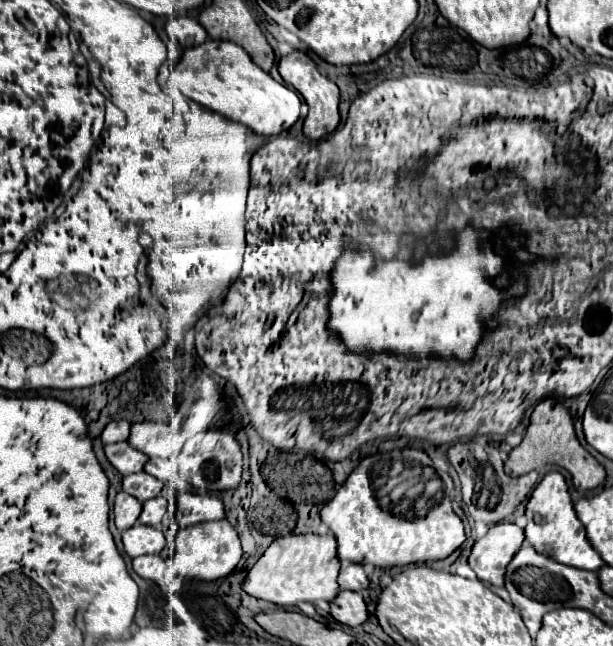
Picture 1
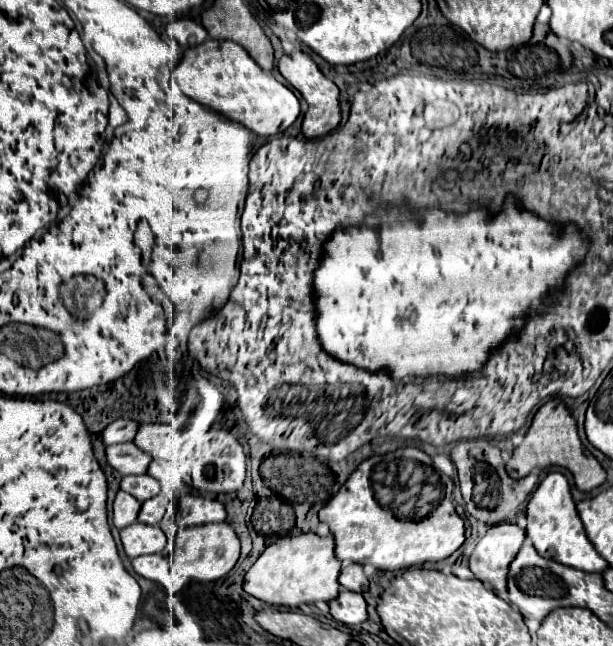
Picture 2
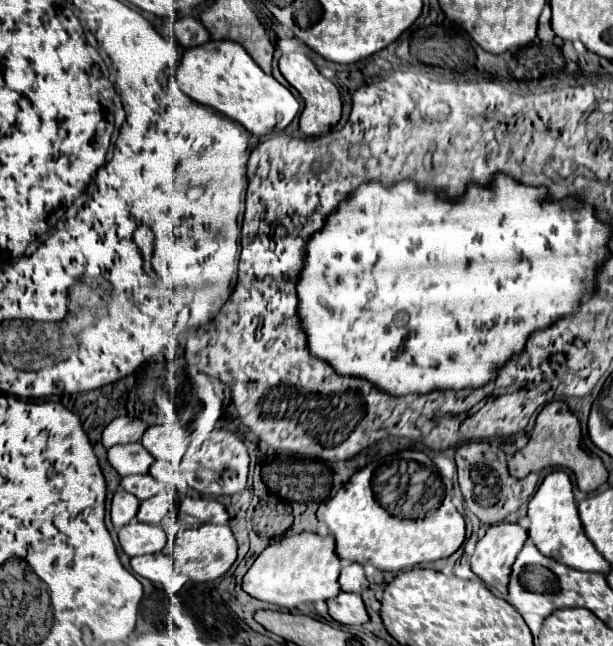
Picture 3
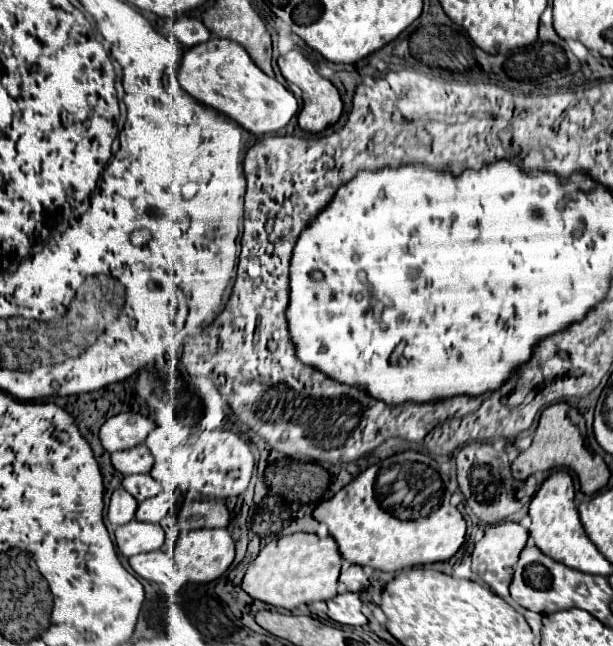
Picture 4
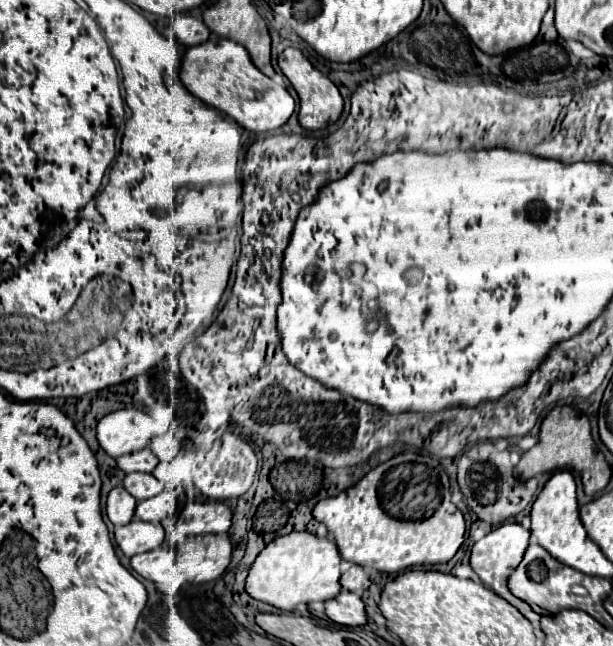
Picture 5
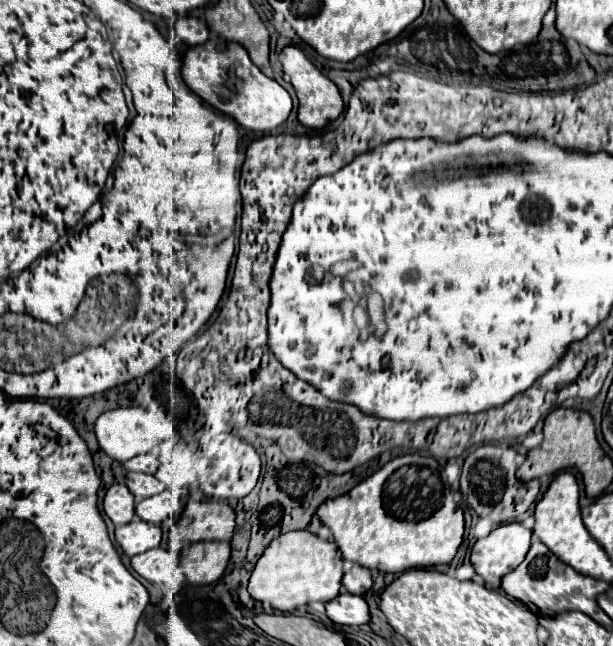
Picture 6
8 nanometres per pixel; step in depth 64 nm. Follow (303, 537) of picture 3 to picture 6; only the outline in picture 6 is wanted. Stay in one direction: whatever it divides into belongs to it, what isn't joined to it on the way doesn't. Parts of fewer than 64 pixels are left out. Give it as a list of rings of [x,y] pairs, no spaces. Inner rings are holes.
[[[306,530],[286,532],[274,538],[256,562],[248,592],[254,600],[268,602],[280,612],[294,612],[300,604],[314,600],[330,602],[336,598],[342,588],[342,574],[342,554],[334,542],[322,540]]]

